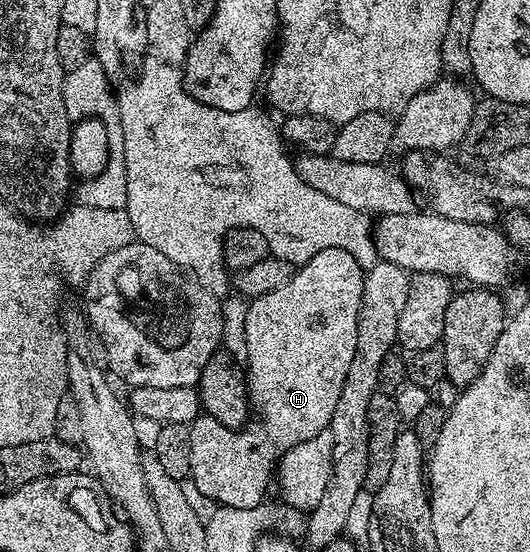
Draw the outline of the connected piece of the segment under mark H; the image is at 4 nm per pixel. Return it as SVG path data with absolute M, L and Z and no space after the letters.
M337 248L322 250L318 254L314 254L314 258L310 258L308 263L299 265L293 272L296 273L285 284L280 284L277 288L276 285L269 287L268 292L253 299L249 303L248 313L244 316L245 357L243 356L243 359L246 361L248 394L253 405L260 404L260 424L252 422L237 430L222 426L222 422L201 414L190 425L190 478L197 483L198 489L202 490L203 494L212 498L222 508L250 510L264 503L266 500L264 491L267 490L268 483L271 480L273 483L274 469L278 464L278 452L276 456L276 448L280 448L279 450L293 448L310 438L314 438L318 433L327 429L328 423L332 420L332 415L334 414L334 406L338 406L338 394L342 394L342 382L346 382L346 370L350 370L350 361L354 358L354 346L358 346L358 314L362 306L362 290L364 289L366 272L362 267L361 261L357 260L355 254L346 250L338 250Z

